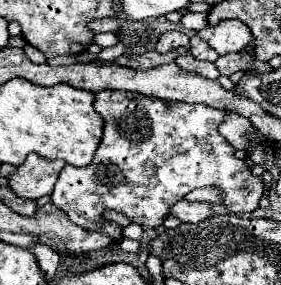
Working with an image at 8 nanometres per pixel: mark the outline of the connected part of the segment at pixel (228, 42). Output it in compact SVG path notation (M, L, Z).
M221 21L215 27L209 25L201 29L197 35L219 55L237 53L253 41L251 29L241 21Z

